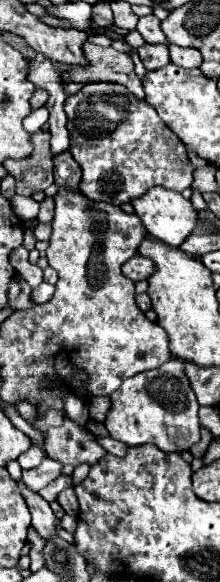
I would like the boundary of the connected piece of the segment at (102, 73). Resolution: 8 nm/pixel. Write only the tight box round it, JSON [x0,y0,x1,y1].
[66,42,146,100]

